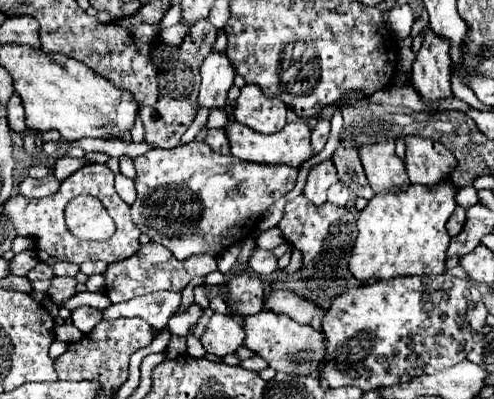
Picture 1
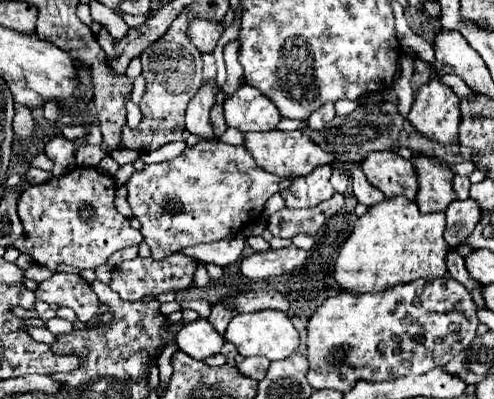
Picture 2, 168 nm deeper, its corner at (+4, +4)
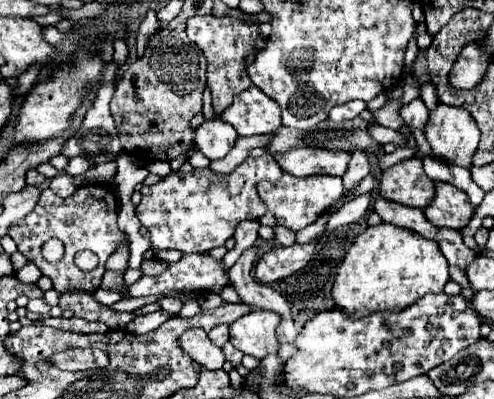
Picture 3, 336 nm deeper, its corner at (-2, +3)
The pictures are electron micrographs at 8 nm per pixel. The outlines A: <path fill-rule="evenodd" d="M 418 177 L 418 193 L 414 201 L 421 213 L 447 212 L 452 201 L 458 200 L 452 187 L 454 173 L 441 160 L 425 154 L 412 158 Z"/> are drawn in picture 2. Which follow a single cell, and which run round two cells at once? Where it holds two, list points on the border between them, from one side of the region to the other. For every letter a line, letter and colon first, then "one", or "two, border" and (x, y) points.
A: one

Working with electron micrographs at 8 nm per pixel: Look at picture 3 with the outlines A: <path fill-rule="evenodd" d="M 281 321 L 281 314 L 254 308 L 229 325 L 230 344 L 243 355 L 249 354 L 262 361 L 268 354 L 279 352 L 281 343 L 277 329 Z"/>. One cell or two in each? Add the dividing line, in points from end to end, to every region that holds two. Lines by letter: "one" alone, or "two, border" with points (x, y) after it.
A: one

